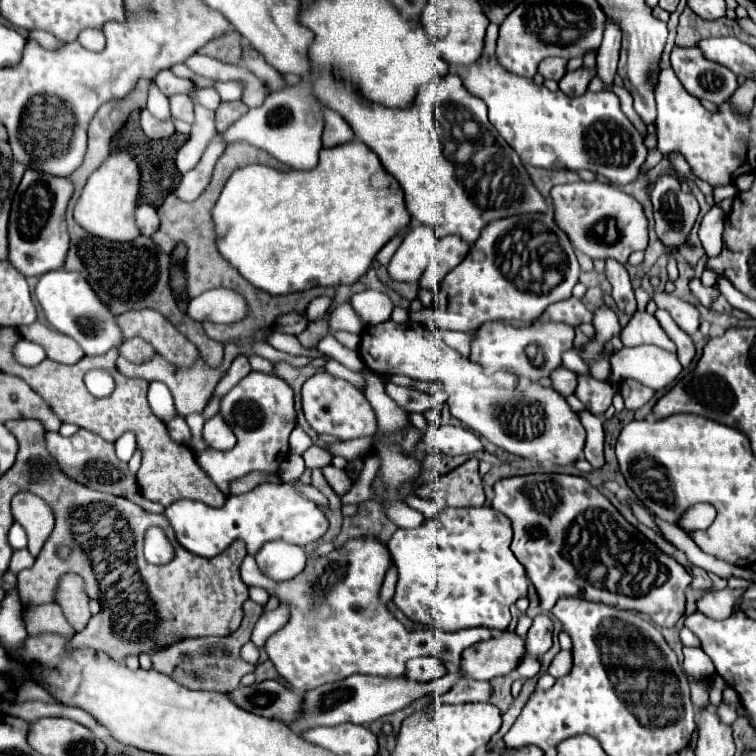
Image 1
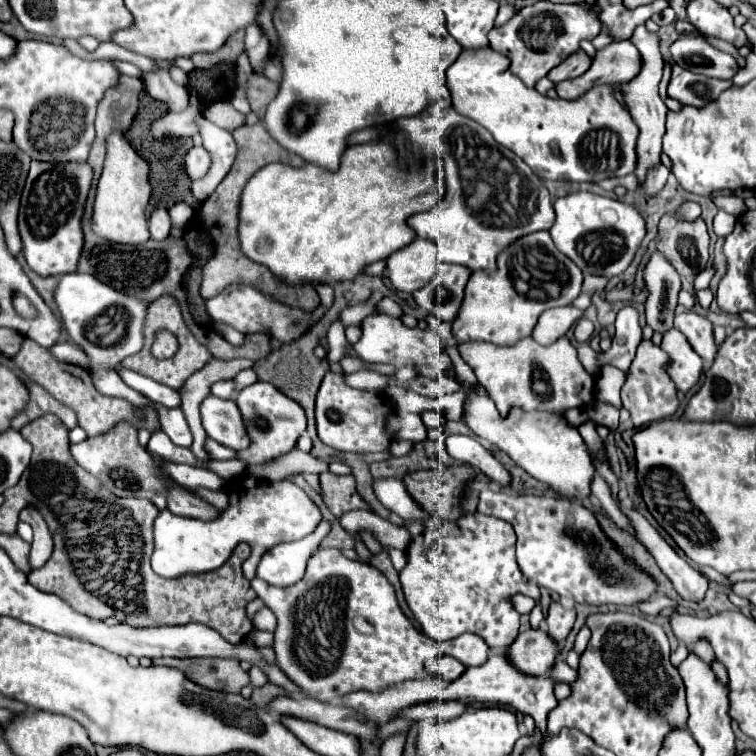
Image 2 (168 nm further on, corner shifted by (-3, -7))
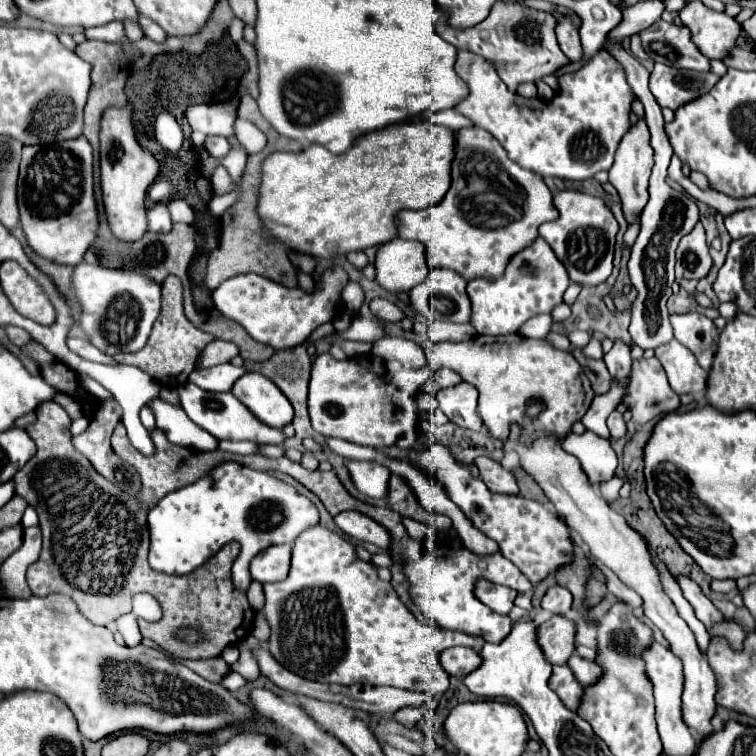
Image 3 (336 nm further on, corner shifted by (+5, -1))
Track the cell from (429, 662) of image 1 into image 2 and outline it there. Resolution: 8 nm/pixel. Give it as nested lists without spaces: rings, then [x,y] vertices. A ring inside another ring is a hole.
[[[437,657],[429,667],[427,671],[431,675],[437,675],[439,679],[443,681],[455,681],[457,677],[461,677],[461,673],[465,671],[465,665],[461,665],[461,661],[457,661],[455,657]]]

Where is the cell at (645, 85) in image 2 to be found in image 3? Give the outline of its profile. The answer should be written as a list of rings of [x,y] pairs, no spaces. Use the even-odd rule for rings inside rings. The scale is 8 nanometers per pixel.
[[[645,117],[639,119],[635,125],[631,125],[619,143],[619,149],[615,153],[615,163],[609,169],[609,183],[617,189],[621,203],[623,203],[623,213],[625,213],[629,223],[633,223],[633,219],[641,213],[641,209],[647,203],[647,185],[649,185],[651,171],[653,171],[653,163],[655,163],[653,161],[655,153],[653,153],[653,147],[649,143],[649,135],[651,133],[649,133]]]

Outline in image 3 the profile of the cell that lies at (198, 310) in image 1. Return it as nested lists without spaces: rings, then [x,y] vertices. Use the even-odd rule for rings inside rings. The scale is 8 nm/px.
[[[339,267],[325,271],[315,293],[303,293],[299,287],[289,289],[261,275],[237,275],[223,281],[213,293],[213,305],[227,319],[237,321],[253,339],[271,345],[273,349],[289,349],[303,343],[319,325],[333,321],[341,311],[341,289],[347,283],[347,273]]]

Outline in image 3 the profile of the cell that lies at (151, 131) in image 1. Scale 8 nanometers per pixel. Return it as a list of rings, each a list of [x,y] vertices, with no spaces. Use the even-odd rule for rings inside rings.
[[[191,105],[185,111],[185,119],[193,131],[201,131],[205,135],[233,135],[233,121],[237,111],[227,105]]]

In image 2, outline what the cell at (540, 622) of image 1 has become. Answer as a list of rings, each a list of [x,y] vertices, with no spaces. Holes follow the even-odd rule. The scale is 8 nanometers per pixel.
[[[553,601],[545,621],[547,621],[549,635],[555,641],[565,643],[569,631],[573,629],[573,623],[575,623],[575,609],[573,607],[565,607],[561,601]]]

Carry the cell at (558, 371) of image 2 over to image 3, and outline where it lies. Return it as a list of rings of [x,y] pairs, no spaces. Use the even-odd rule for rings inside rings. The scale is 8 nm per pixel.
[[[519,333],[507,337],[477,335],[461,343],[437,345],[437,361],[477,387],[479,417],[495,439],[509,435],[509,423],[523,425],[529,435],[557,435],[563,439],[593,399],[575,357],[569,351],[555,349],[547,339],[529,339]]]

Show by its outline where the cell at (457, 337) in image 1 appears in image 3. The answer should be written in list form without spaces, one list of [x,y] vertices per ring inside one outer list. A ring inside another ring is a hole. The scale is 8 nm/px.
[[[461,381],[453,387],[439,389],[439,391],[435,391],[435,397],[439,401],[439,409],[455,425],[473,429],[473,431],[477,431],[483,425],[483,421],[477,413],[477,389],[471,383]]]

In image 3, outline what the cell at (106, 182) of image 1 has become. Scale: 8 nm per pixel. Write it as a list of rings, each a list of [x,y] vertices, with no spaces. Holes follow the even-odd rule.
[[[131,105],[123,109],[109,107],[103,113],[99,139],[101,139],[101,195],[109,229],[121,241],[137,241],[147,231],[145,195],[147,187],[159,173],[159,163],[149,151],[141,149],[141,145],[135,139],[131,123]]]

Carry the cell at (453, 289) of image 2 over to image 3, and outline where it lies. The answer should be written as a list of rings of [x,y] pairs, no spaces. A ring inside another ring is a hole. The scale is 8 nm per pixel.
[[[431,269],[427,279],[409,291],[411,305],[429,321],[469,323],[471,303],[465,285],[457,271]]]

